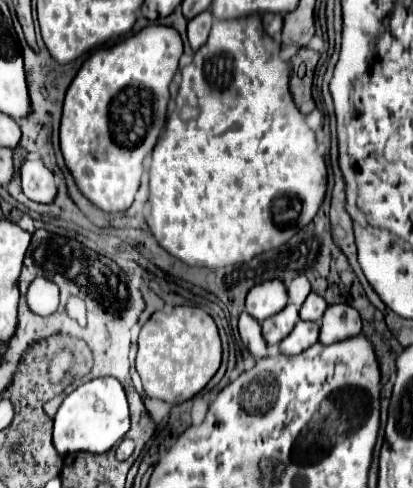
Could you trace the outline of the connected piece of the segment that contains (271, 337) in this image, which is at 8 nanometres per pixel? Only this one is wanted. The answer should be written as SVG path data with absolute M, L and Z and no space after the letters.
M286 305L286 309L282 309L280 313L262 321L262 335L264 335L266 343L278 345L284 337L290 335L290 331L294 329L294 325L298 321L300 321L300 317L298 317L298 309L294 305Z

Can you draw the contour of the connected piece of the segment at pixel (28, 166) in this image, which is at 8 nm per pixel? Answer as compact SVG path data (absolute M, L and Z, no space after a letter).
M26 159L20 167L20 185L28 199L36 203L52 203L56 197L56 183L50 169L40 159Z

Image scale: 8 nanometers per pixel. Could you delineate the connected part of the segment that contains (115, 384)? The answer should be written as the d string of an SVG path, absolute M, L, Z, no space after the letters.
M114 377L92 379L78 389L74 389L60 405L54 417L54 447L60 455L88 451L88 453L106 453L130 429L130 407L124 393L124 387Z

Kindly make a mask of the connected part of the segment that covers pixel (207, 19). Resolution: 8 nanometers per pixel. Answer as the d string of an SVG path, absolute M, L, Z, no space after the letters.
M204 11L204 13L200 13L200 17L194 17L188 23L188 41L190 41L192 51L198 51L206 43L210 27L212 27L212 21L214 19L212 19L210 11Z

